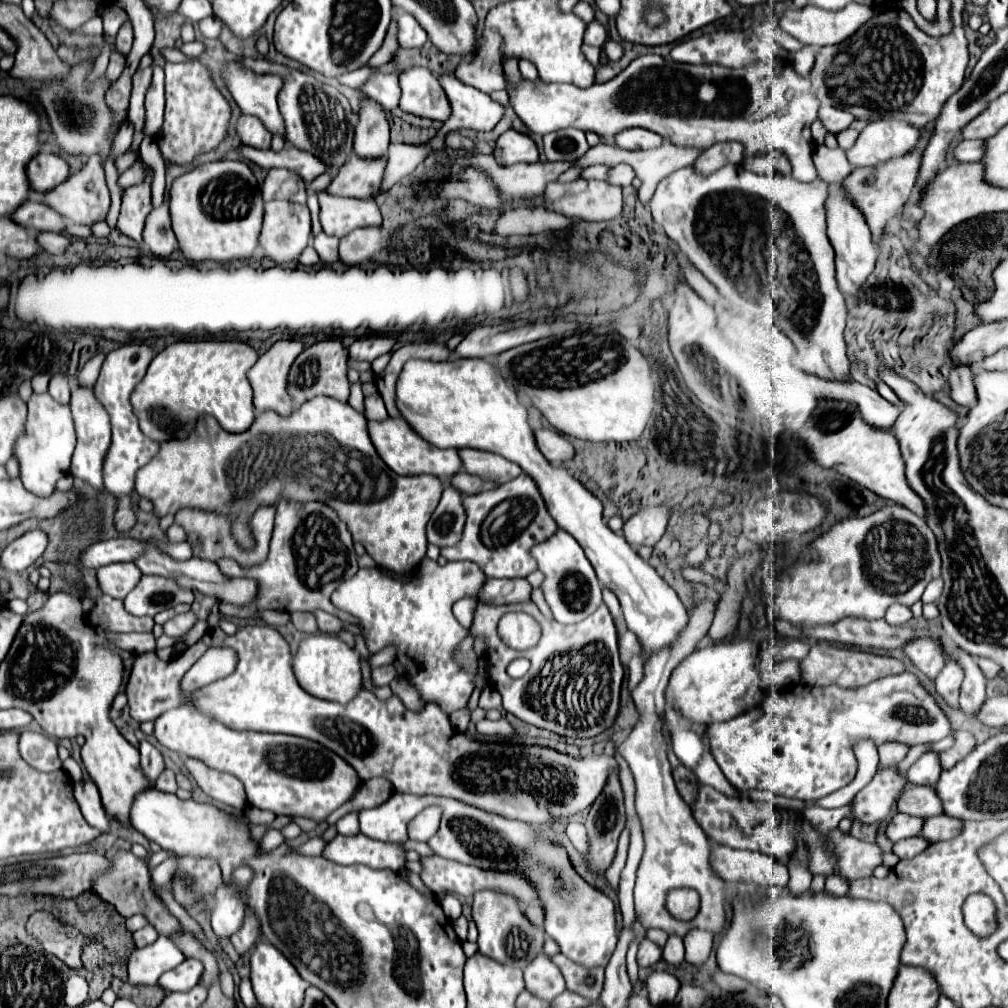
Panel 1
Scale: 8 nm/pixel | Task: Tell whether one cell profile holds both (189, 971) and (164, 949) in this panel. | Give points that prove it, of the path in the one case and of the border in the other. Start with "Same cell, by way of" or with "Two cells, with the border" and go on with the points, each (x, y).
Two cells, with the border (157, 985), (160, 976), (163, 976), (164, 972), (168, 972), (168, 970), (173, 970), (174, 968), (176, 968), (176, 966), (183, 964), (185, 959)

